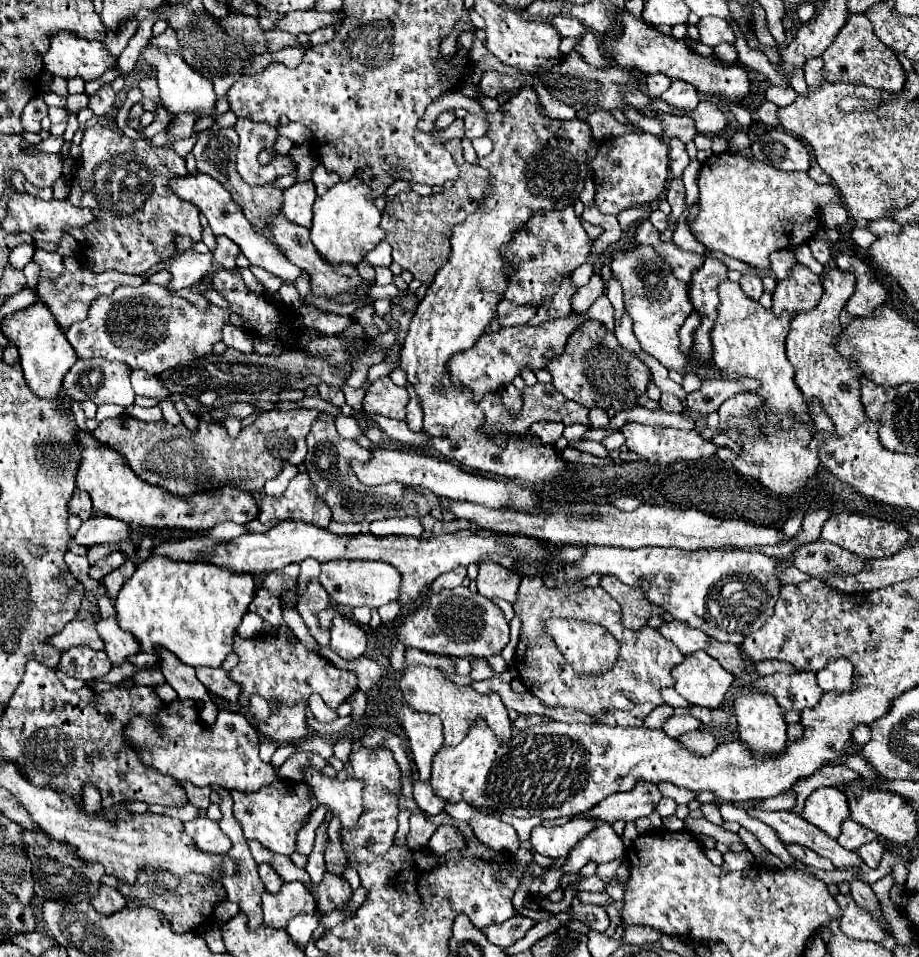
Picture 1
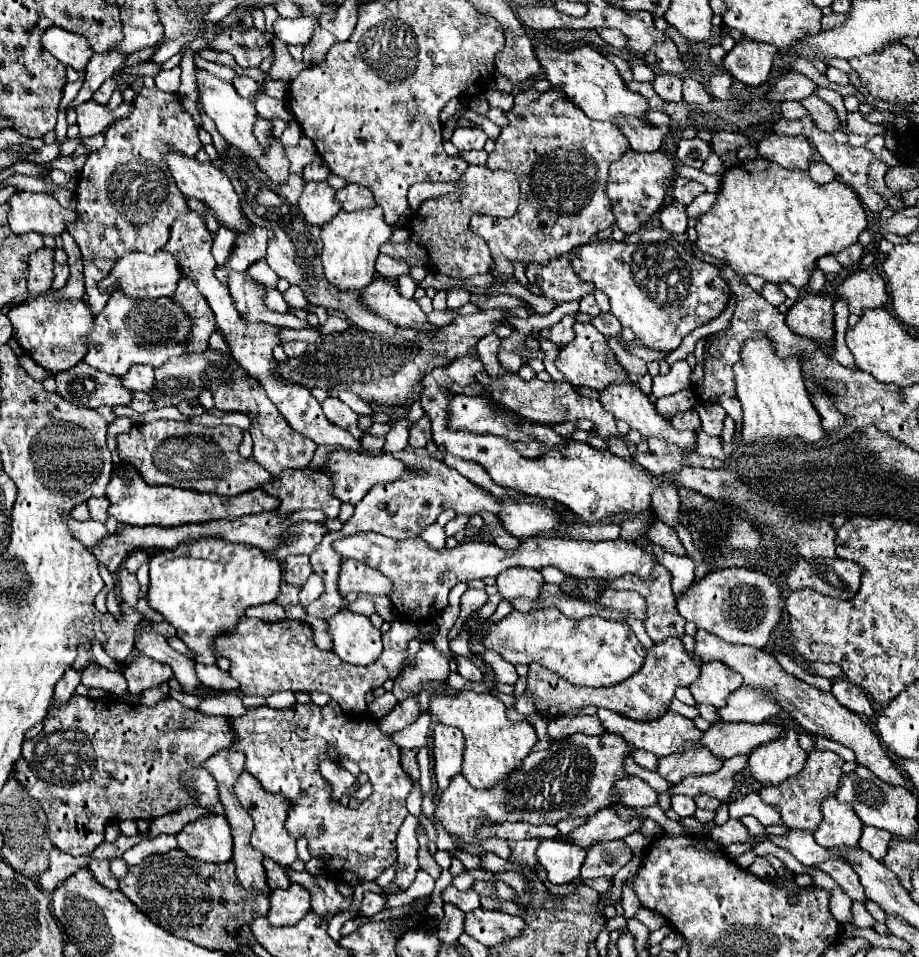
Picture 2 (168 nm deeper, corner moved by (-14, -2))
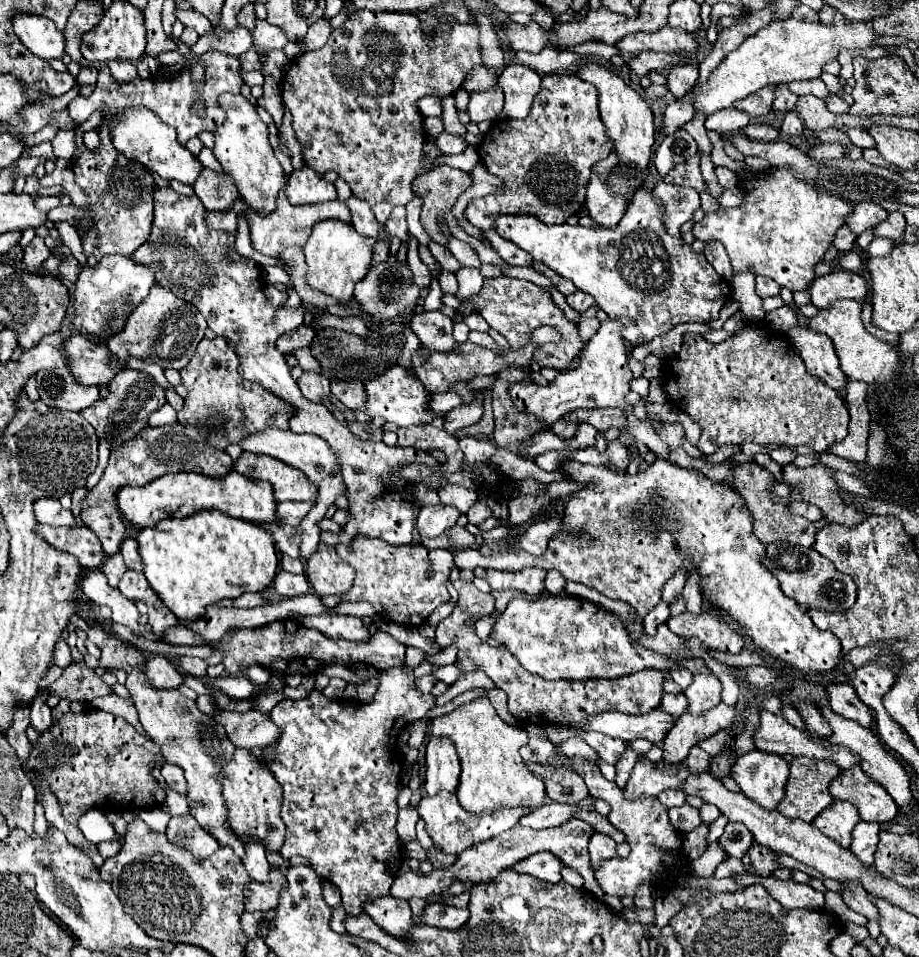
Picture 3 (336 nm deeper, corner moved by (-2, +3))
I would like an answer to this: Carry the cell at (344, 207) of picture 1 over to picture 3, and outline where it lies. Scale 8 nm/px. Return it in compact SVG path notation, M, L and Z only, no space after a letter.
M326 219L326 221L316 223L304 247L304 257L308 265L306 283L316 291L322 291L334 297L340 305L350 305L354 297L354 285L362 277L366 277L368 267L372 263L372 245L374 243L376 239L362 237L360 233L354 231L354 227L350 227L344 221Z

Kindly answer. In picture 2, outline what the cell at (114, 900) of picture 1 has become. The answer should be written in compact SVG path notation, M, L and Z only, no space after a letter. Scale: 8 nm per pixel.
M92 860L90 862L90 870L92 870L92 874L94 874L94 878L106 888L106 890L110 890L110 892L116 892L118 890L118 880L112 876L112 872L110 872L110 862L108 860Z

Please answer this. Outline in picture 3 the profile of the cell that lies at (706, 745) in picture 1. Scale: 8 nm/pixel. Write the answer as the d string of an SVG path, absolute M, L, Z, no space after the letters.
M640 757L640 761L636 763L630 781L624 789L626 799L640 799L640 797L656 797L660 791L666 789L676 789L682 779L686 779L686 775L682 775L682 771L678 775L666 775L658 769L652 767L652 761L648 761L646 757Z

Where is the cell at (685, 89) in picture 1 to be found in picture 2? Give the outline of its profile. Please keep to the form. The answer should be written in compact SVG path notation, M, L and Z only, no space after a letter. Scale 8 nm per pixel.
M684 78L684 88L682 88L682 98L688 104L708 104L712 100L712 96L708 94L706 86L700 84L694 78Z

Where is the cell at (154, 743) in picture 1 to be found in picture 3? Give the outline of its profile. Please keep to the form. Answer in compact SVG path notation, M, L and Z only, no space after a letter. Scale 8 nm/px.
M404 667L380 671L378 679L380 685L372 703L354 699L340 703L324 697L320 691L314 691L300 701L280 701L270 711L270 717L282 729L282 735L276 745L266 747L268 757L262 757L284 789L282 821L286 823L286 841L280 855L284 859L294 855L306 857L324 881L338 887L348 915L354 917L364 913L364 905L370 899L390 895L394 875L388 871L388 863L402 853L400 837L396 833L398 775L402 773L402 755L396 749L396 735L400 735L408 723L426 717L430 709L436 707L434 695L416 693L414 675L412 671L404 671Z

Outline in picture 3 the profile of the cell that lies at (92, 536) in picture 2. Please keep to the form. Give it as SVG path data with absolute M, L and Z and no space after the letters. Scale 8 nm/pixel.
M42 497L34 501L34 515L38 519L38 523L46 523L52 527L62 527L62 525L84 525L82 521L74 521L72 513L66 511L58 499L50 499L50 497Z

